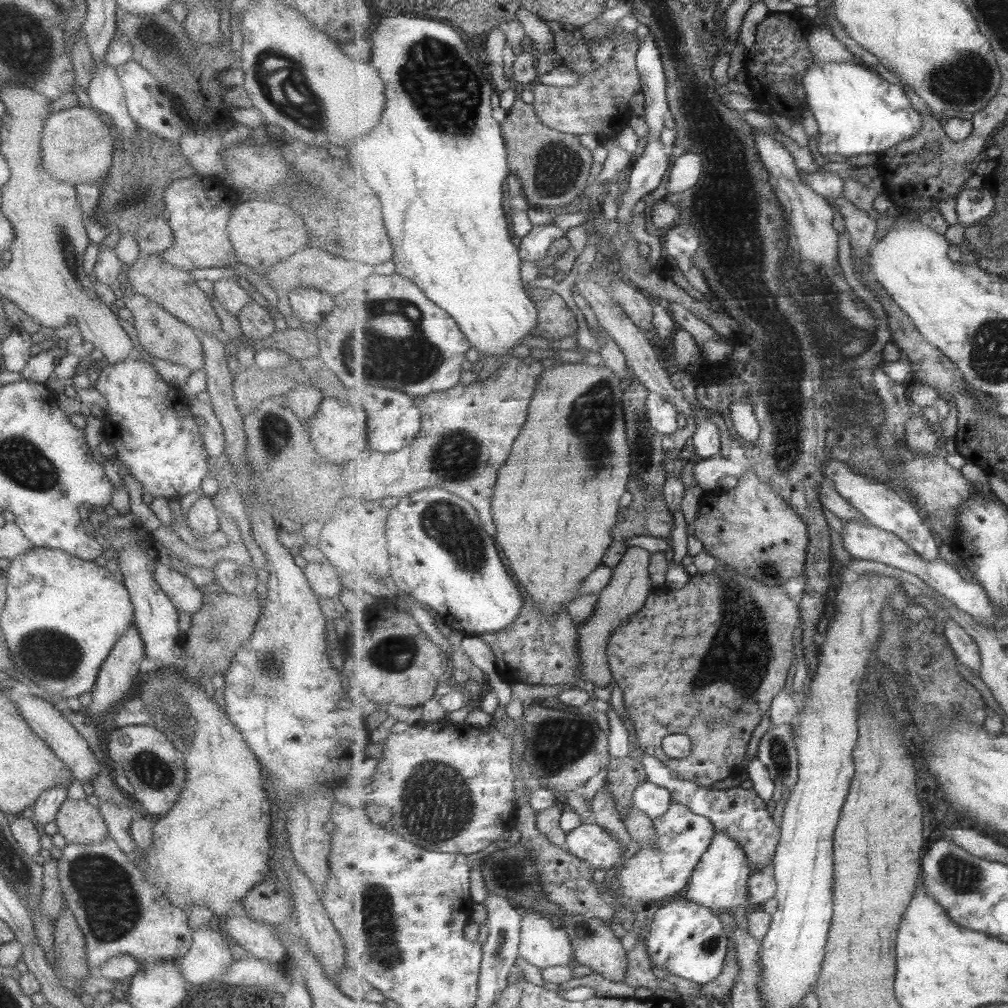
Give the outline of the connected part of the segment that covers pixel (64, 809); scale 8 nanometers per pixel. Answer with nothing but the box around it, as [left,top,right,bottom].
[55,798,108,844]

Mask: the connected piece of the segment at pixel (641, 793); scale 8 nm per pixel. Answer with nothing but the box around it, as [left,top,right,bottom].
[635,782,673,820]

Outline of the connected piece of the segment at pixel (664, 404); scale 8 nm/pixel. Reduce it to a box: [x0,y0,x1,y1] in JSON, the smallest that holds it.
[649,391,682,435]

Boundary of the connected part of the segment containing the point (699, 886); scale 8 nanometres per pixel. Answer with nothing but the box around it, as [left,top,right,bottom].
[686,831,753,915]

